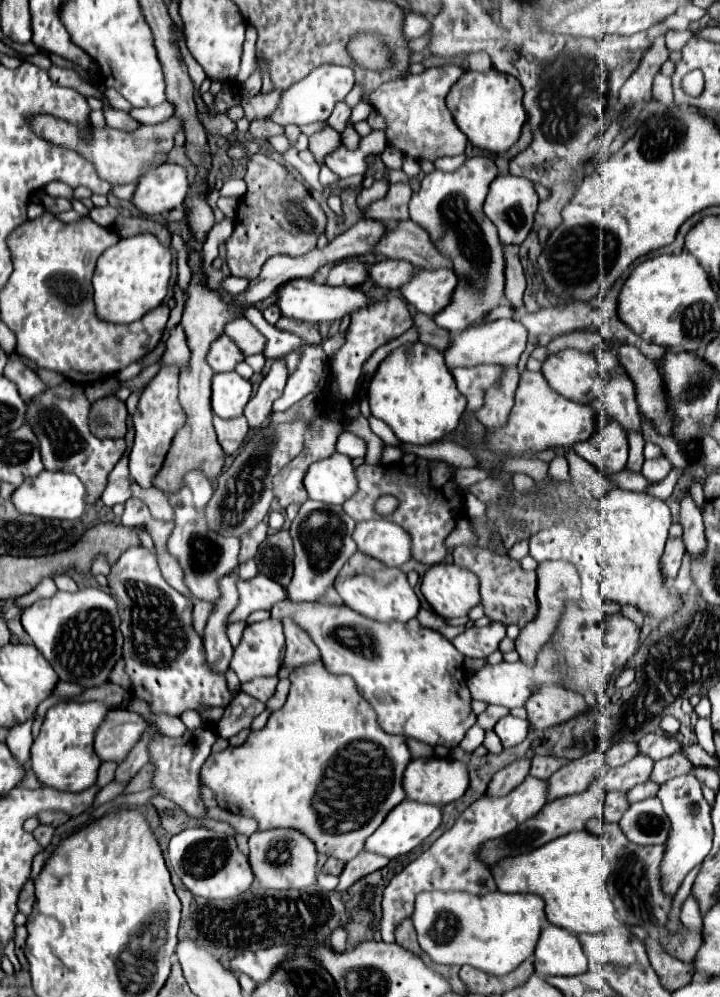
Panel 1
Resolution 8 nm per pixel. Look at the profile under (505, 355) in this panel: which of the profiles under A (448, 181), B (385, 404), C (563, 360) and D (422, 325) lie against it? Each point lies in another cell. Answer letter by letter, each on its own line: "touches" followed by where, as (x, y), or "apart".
A: touches (464, 329)
B: touches (445, 363)
C: apart
D: touches (448, 344)

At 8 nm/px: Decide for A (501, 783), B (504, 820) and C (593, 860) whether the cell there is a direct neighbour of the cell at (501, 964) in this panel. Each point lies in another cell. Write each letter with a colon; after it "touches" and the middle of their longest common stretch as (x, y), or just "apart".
A: apart
B: touches (447, 890)
C: touches (545, 905)

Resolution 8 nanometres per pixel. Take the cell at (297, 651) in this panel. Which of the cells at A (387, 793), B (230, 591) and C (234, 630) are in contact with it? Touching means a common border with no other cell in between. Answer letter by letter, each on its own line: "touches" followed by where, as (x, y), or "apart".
A: touches (306, 665)
B: apart
C: apart

